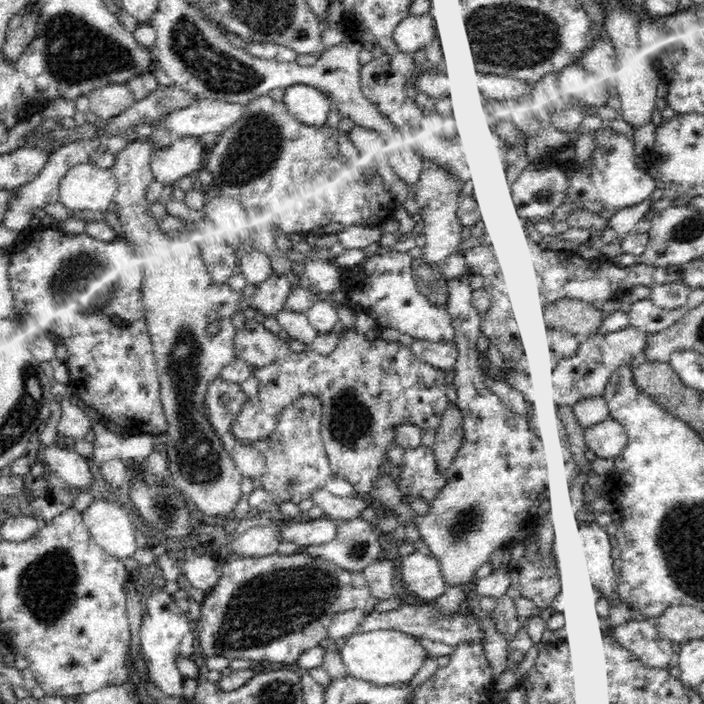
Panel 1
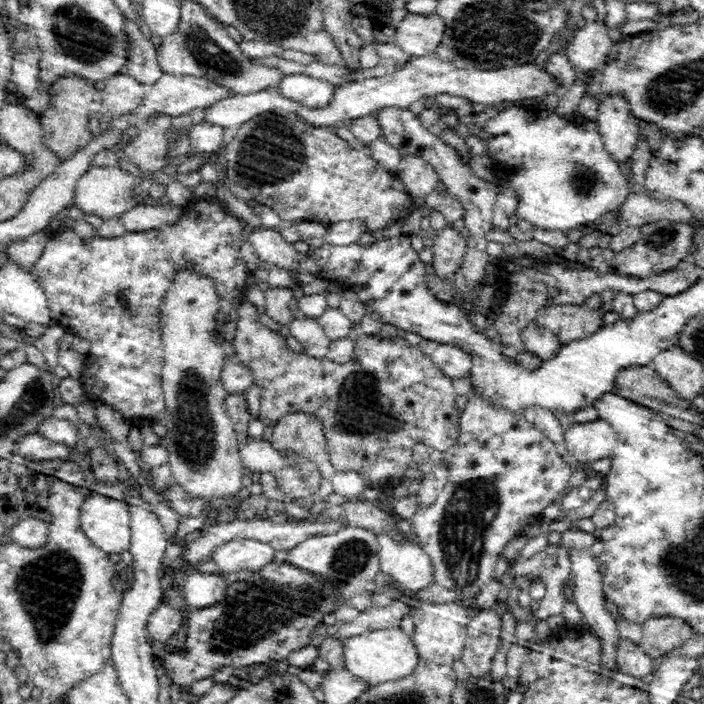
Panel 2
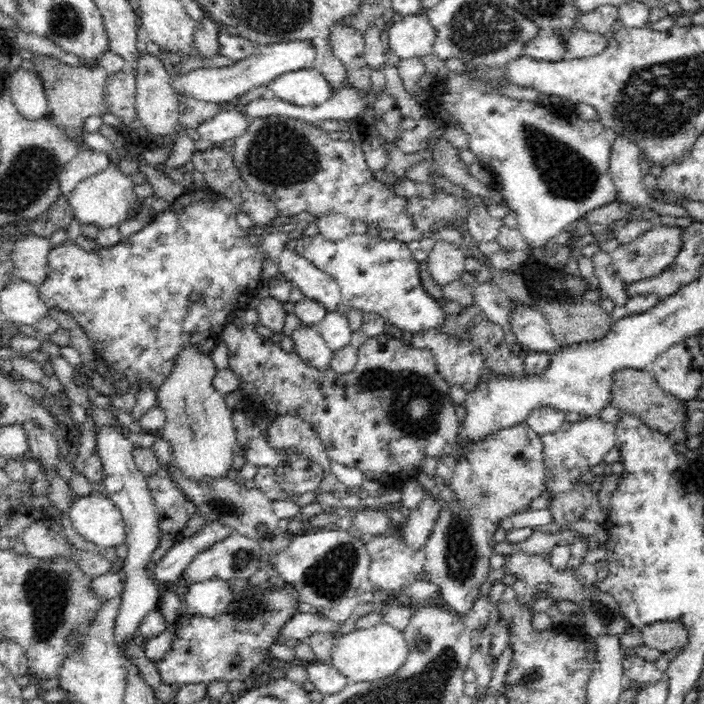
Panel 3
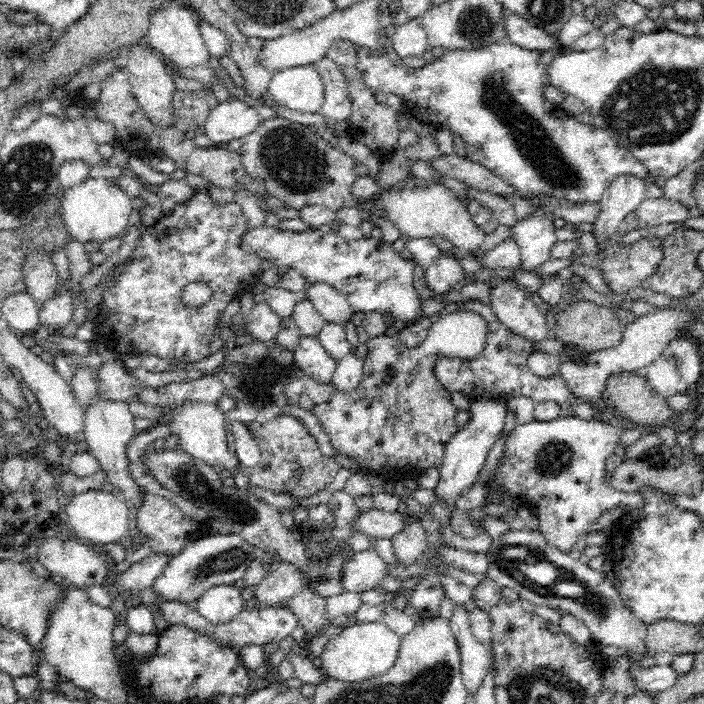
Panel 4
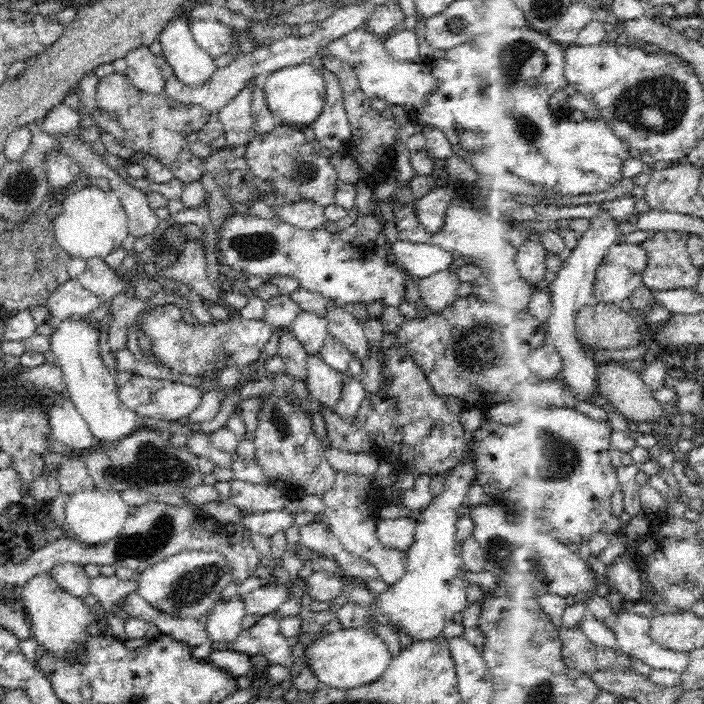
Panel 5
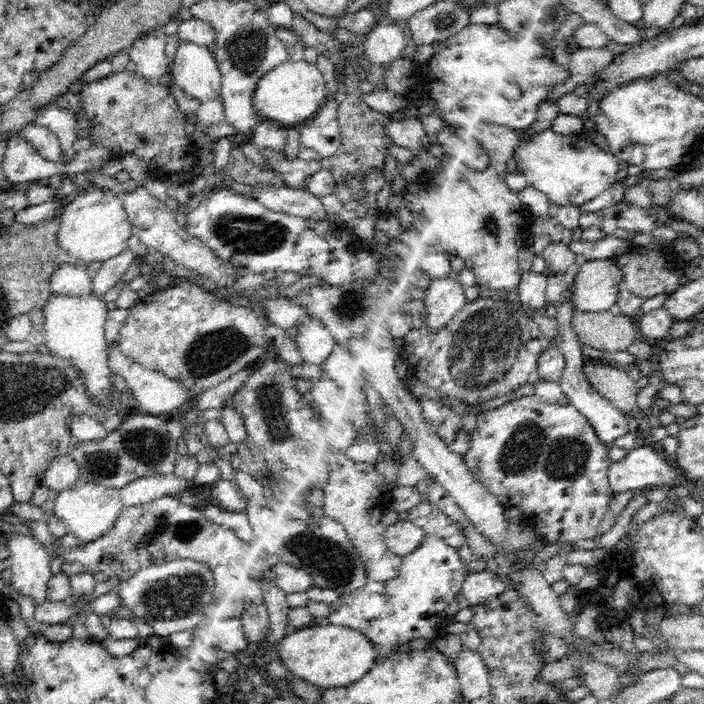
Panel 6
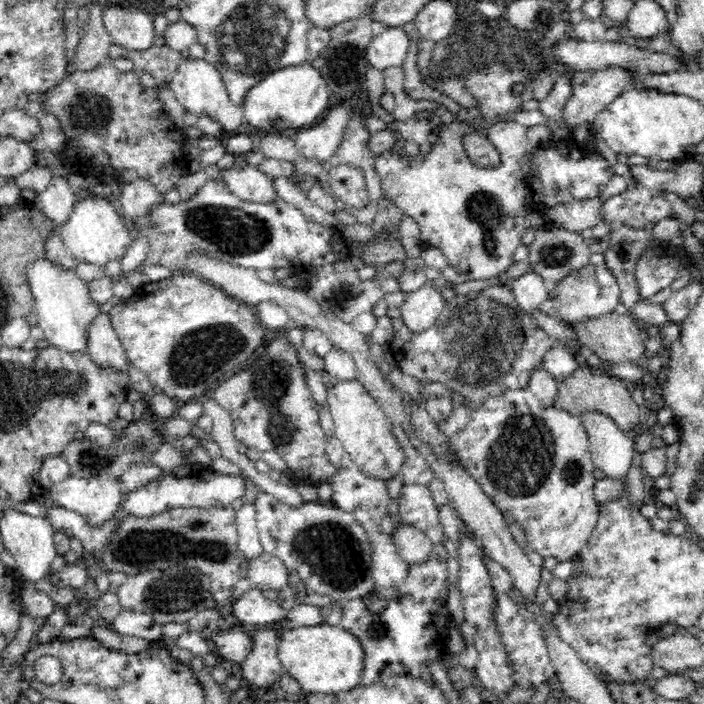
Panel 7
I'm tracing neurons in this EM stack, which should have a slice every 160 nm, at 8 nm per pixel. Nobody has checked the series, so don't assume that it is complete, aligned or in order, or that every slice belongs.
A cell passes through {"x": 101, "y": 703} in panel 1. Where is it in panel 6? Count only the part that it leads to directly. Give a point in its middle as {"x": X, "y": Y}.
{"x": 30, "y": 570}

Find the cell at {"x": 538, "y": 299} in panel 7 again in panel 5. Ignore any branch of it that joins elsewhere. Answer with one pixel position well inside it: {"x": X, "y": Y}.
{"x": 532, "y": 264}

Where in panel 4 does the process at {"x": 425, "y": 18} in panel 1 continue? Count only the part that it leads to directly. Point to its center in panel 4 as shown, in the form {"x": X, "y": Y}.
{"x": 409, "y": 41}

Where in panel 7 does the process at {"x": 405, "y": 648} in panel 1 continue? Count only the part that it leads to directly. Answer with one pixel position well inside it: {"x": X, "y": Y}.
{"x": 326, "y": 660}

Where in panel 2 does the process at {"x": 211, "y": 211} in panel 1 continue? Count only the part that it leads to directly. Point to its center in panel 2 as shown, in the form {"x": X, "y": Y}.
{"x": 272, "y": 249}

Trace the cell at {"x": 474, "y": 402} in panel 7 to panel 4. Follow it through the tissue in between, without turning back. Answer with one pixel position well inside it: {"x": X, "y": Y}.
{"x": 502, "y": 368}

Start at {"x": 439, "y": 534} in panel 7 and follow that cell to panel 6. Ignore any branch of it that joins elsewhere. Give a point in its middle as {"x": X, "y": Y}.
{"x": 433, "y": 522}

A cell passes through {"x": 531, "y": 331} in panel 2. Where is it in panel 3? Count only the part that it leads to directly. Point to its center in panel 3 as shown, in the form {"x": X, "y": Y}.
{"x": 529, "y": 325}

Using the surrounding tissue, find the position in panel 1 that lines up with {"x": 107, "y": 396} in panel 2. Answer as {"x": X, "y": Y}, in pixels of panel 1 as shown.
{"x": 100, "y": 396}

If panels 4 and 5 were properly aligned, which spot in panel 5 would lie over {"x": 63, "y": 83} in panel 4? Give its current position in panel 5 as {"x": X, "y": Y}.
{"x": 63, "y": 88}

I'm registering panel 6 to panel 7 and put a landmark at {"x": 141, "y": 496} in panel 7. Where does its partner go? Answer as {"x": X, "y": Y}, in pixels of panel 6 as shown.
{"x": 138, "y": 498}

